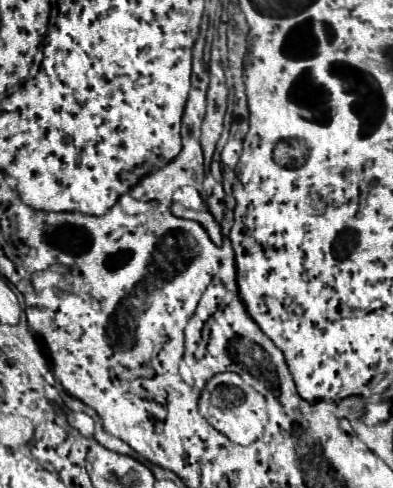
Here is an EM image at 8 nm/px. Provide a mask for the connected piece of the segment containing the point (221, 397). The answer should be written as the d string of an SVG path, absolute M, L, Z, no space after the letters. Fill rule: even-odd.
M220 373L208 381L208 385L200 397L200 415L214 429L218 429L232 443L238 443L238 445L250 445L250 443L258 441L268 423L264 395L260 395L254 387L246 385L240 379L240 375L236 375L236 373Z

